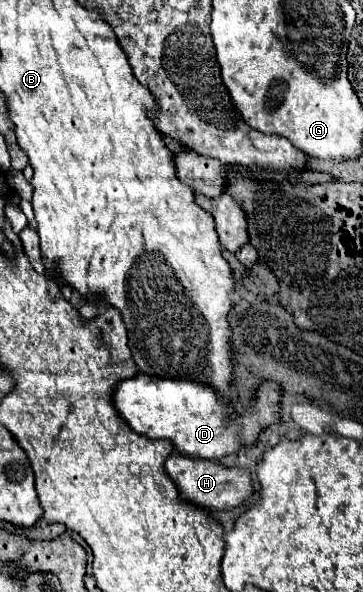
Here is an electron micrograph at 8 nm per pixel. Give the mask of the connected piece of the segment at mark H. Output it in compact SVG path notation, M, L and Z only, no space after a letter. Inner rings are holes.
M175 452L167 458L165 470L175 480L177 488L179 488L181 496L185 496L185 500L189 500L201 508L209 508L209 510L229 510L229 508L243 506L243 502L249 500L255 492L249 470L227 468L219 462L205 460L205 458L191 458L191 456L181 456L179 452Z

